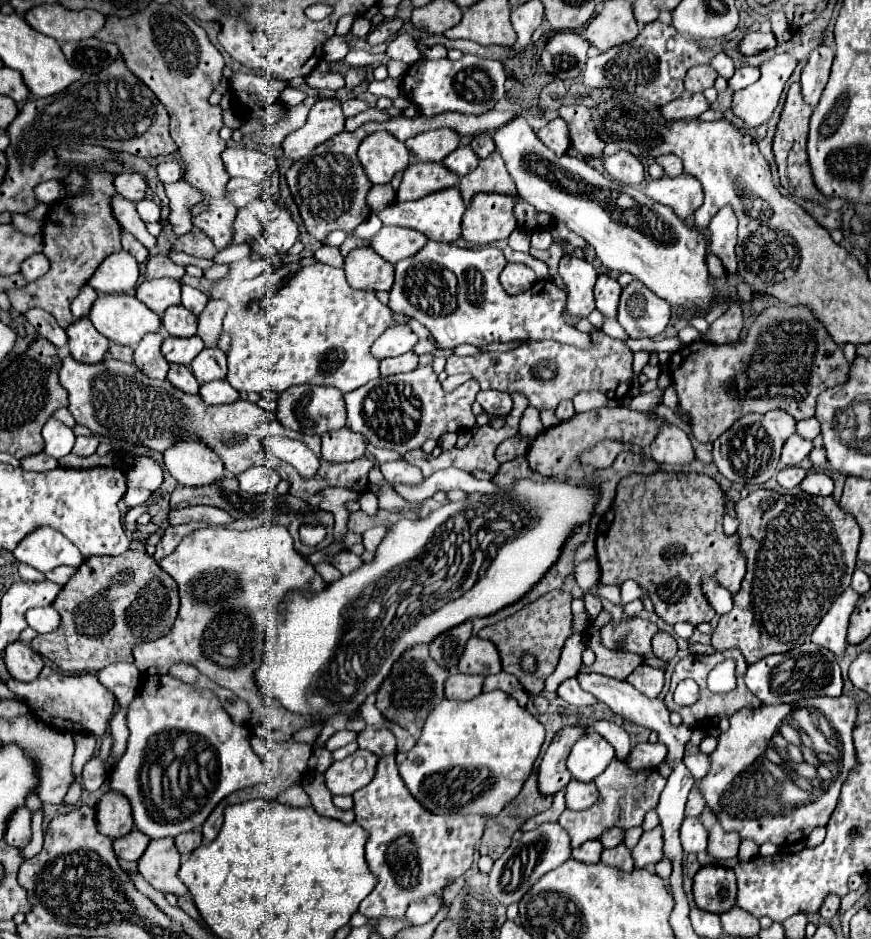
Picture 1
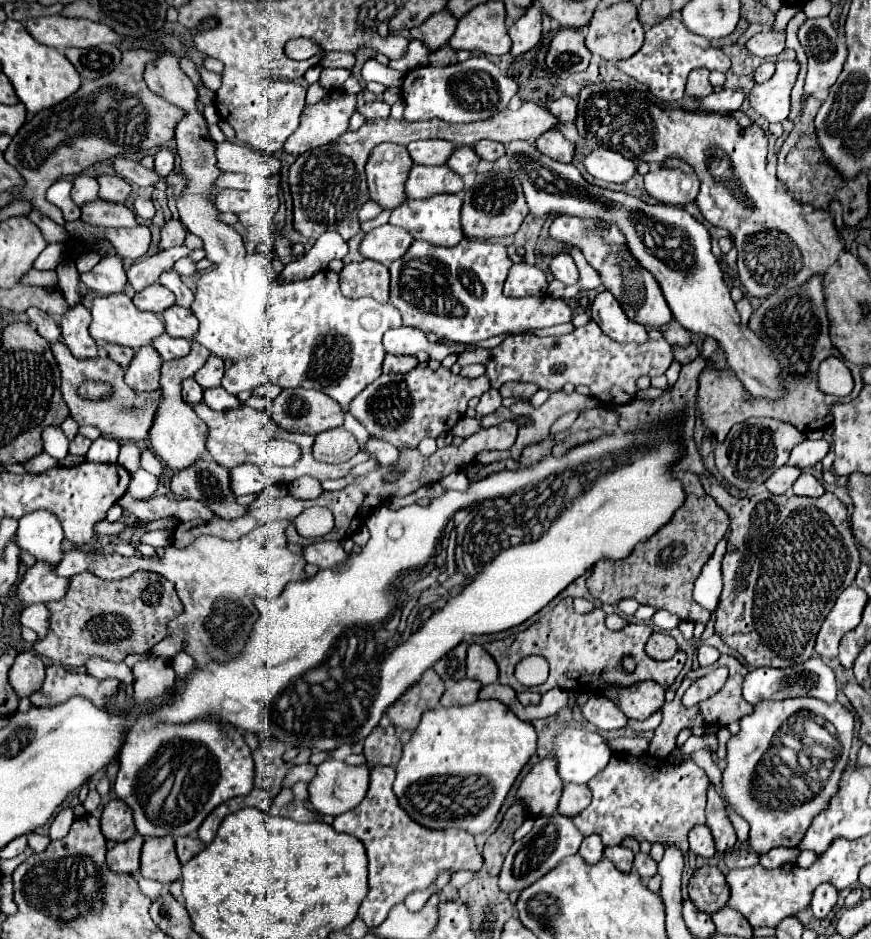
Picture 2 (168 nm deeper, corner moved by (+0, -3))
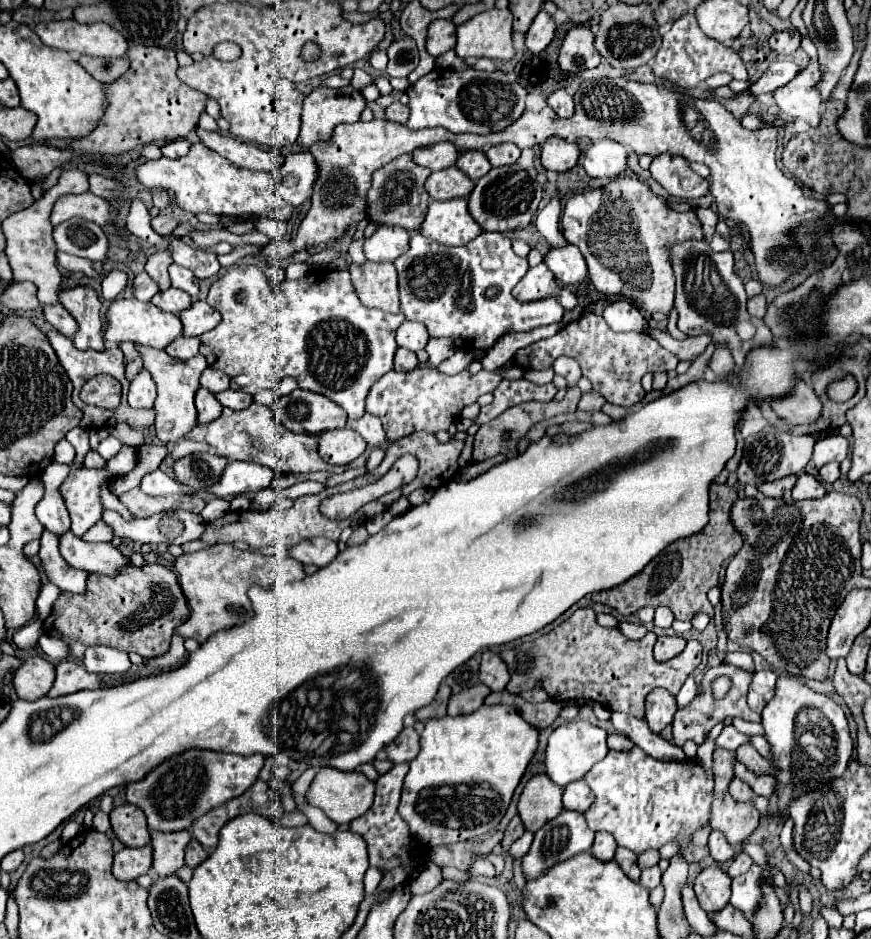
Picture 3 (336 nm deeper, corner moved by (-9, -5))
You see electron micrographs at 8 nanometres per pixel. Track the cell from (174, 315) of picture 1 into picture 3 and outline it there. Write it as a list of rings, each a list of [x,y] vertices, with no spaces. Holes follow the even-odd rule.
[[[198,300],[190,308],[180,312],[180,320],[184,326],[184,336],[202,336],[204,332],[220,324],[220,312],[208,306],[204,300]]]

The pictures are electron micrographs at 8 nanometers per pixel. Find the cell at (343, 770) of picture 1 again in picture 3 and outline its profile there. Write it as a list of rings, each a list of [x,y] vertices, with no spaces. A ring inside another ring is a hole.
[[[322,768],[312,780],[306,792],[306,800],[308,804],[324,810],[324,814],[336,824],[348,824],[354,818],[360,818],[372,806],[374,784],[362,772],[340,772],[334,768]]]

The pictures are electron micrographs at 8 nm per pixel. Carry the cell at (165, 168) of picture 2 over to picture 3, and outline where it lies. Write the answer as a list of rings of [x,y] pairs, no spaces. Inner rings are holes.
[[[174,140],[174,142],[164,144],[160,150],[162,150],[164,156],[176,160],[176,158],[182,158],[182,156],[188,154],[188,150],[190,150],[190,142],[188,142],[188,140]]]

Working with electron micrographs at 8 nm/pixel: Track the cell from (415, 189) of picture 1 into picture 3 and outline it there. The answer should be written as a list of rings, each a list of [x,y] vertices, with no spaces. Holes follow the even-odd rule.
[[[456,166],[432,172],[426,180],[426,190],[432,200],[450,200],[450,198],[466,198],[474,182]]]

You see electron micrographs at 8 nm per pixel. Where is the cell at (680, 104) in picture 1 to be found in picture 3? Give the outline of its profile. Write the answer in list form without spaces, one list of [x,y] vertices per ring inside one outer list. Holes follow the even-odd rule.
[[[778,60],[778,62],[770,64],[770,68],[762,74],[762,78],[756,84],[752,84],[750,94],[758,96],[758,94],[764,94],[764,92],[774,92],[776,88],[788,84],[798,74],[798,70],[802,70],[798,64]]]

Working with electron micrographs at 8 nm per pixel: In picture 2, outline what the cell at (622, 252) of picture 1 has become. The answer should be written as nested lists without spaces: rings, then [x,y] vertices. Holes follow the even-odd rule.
[[[525,140],[507,144],[507,156],[511,172],[521,180],[525,202],[529,204],[529,210],[535,218],[543,214],[567,214],[581,216],[581,220],[617,224],[633,258],[659,282],[673,318],[689,332],[713,336],[725,350],[729,368],[733,368],[737,378],[755,398],[777,400],[783,396],[783,384],[779,382],[779,364],[773,358],[773,352],[761,342],[761,338],[753,330],[741,326],[719,262],[711,254],[711,234],[701,222],[697,222],[683,208],[647,204],[637,196],[593,186],[571,162],[563,164],[551,160]],[[545,186],[553,186],[555,190],[545,192]],[[645,218],[647,224],[643,224]]]

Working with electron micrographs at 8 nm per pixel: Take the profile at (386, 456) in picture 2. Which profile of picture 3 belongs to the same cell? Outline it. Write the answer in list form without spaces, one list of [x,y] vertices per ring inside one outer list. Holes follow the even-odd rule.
[[[364,412],[362,418],[356,420],[348,420],[348,424],[352,430],[356,430],[366,442],[368,448],[376,448],[376,446],[386,446],[386,436],[382,430],[382,424],[376,416],[372,416],[370,412]]]

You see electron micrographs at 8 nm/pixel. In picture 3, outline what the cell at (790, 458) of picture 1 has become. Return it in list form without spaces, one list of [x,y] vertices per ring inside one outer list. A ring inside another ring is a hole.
[[[836,434],[836,436],[824,436],[824,438],[816,440],[810,464],[820,468],[822,464],[832,462],[832,460],[842,462],[848,456],[848,450],[850,450],[850,444],[848,444],[848,440],[844,436],[840,436],[840,434]]]

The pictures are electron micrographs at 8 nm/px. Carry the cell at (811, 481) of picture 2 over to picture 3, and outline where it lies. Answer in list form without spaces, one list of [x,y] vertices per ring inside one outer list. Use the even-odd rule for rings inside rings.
[[[800,472],[798,474],[798,480],[796,480],[794,488],[792,488],[792,498],[794,500],[822,498],[822,494],[826,494],[826,488],[824,488],[824,484],[816,476],[812,476],[808,472]]]

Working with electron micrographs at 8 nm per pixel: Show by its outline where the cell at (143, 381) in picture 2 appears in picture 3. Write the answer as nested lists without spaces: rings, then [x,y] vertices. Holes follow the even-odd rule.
[[[142,370],[130,384],[128,392],[128,404],[132,408],[154,408],[154,398],[156,398],[156,384],[146,370]]]

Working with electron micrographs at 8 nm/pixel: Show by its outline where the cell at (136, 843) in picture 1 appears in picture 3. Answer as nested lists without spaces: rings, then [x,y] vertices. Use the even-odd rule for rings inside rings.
[[[152,846],[142,848],[122,848],[114,856],[114,876],[118,880],[136,880],[142,874],[148,874],[152,866]]]

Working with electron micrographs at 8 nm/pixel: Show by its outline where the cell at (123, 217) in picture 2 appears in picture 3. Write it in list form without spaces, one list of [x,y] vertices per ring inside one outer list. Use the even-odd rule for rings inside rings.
[[[92,192],[86,194],[78,194],[78,196],[62,196],[56,200],[54,210],[52,210],[52,224],[60,224],[64,220],[70,220],[74,216],[92,220],[100,226],[110,224],[112,222],[112,210],[110,204],[104,198],[94,196]]]

